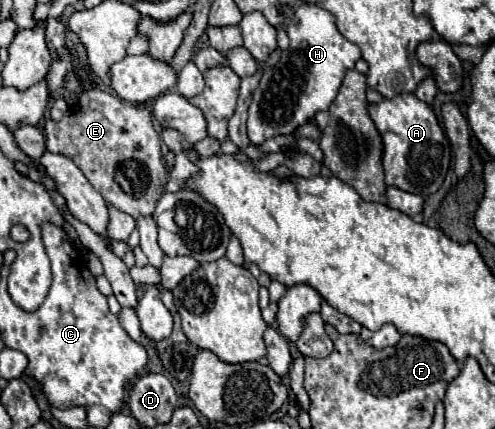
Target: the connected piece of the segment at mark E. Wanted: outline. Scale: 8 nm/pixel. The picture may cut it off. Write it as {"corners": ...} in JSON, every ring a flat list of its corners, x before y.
{"corners":[[90,88,76,98,76,102,62,116,62,120,56,122,52,118,46,118,46,126,44,126,46,150,68,156,84,172,84,176,94,186,94,190,98,190,102,198,108,204,116,206,118,210,128,212,134,218,154,214,156,202,164,194,166,172,160,152,160,134,152,124,152,106,154,100,148,100,144,104,128,104,112,92]]}

